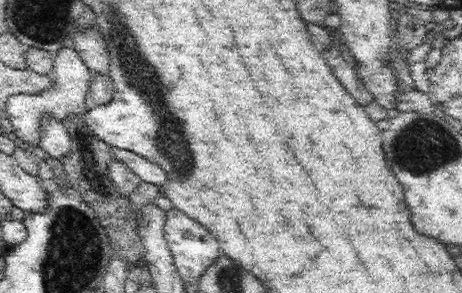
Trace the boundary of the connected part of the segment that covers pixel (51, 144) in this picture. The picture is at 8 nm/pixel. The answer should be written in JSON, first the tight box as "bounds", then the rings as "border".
{"bounds":[40,114,72,159],"border":[[[45,114],[40,119],[40,146],[51,157],[61,159],[69,153],[72,139],[63,122]]]}

